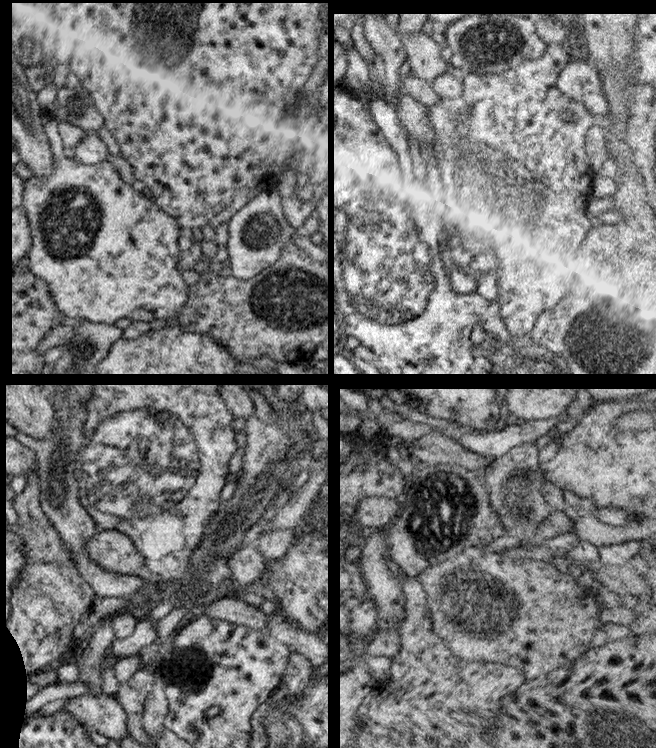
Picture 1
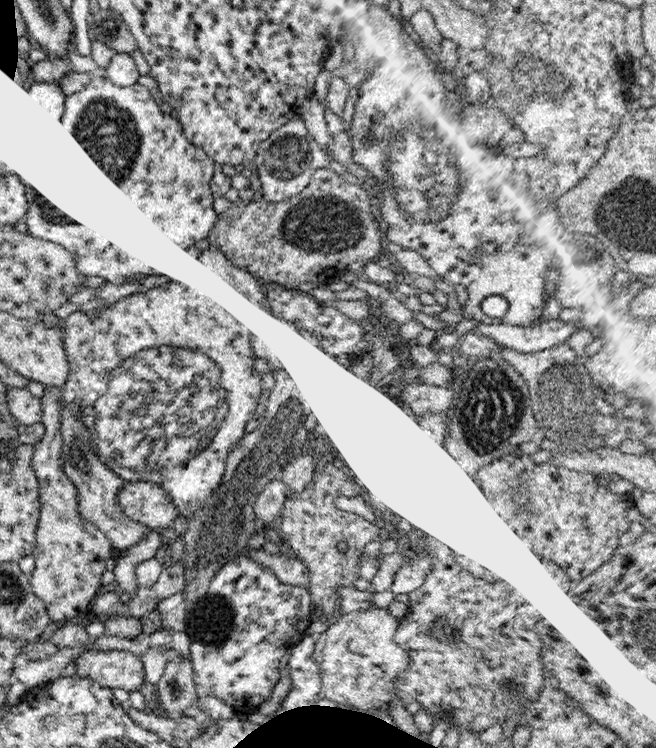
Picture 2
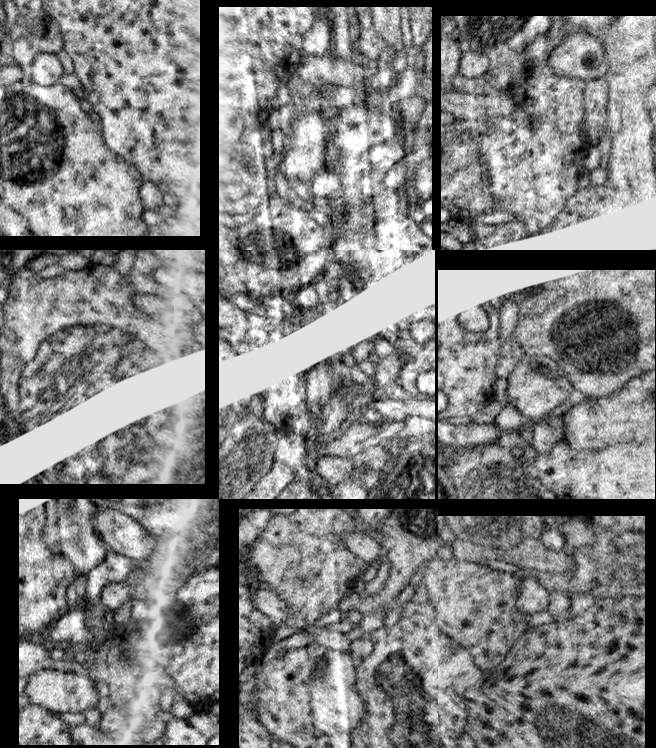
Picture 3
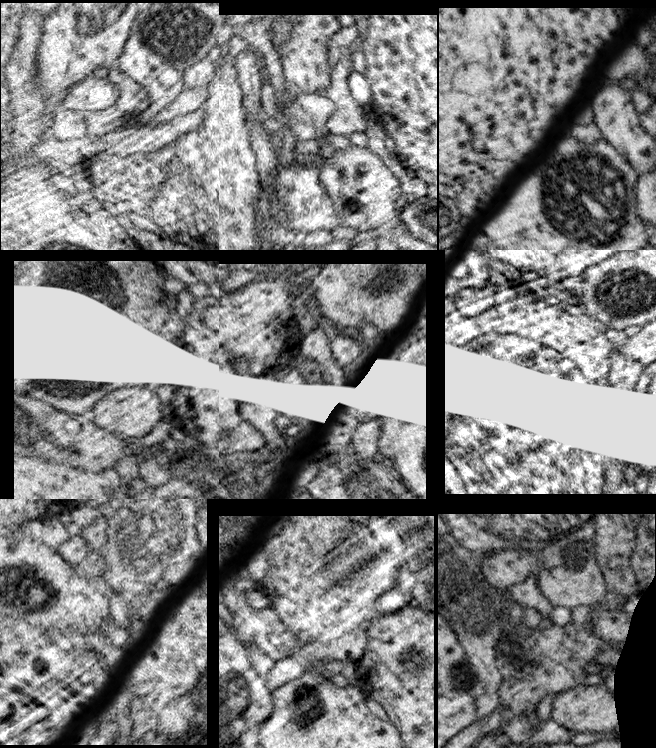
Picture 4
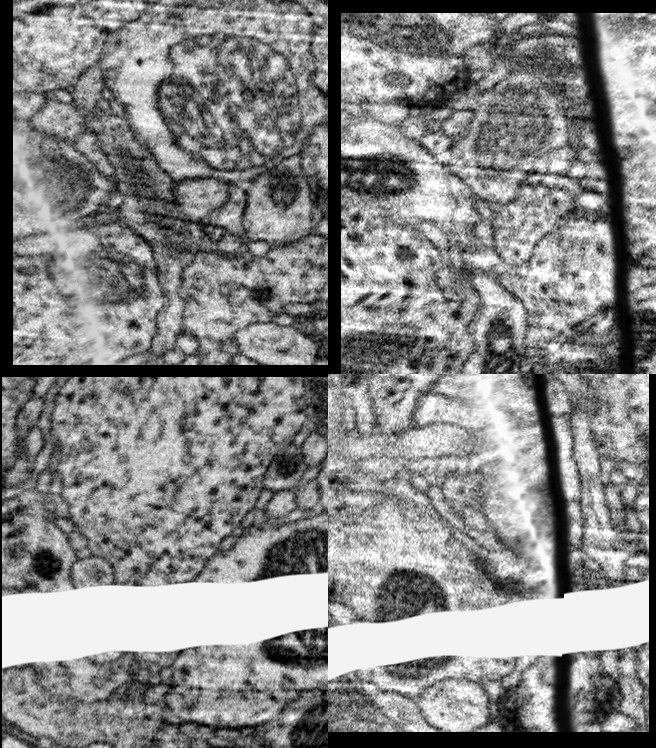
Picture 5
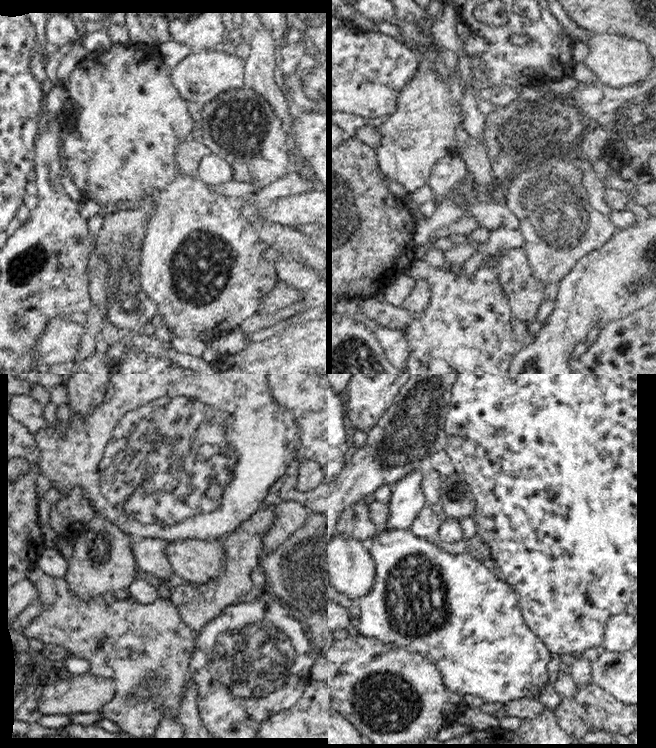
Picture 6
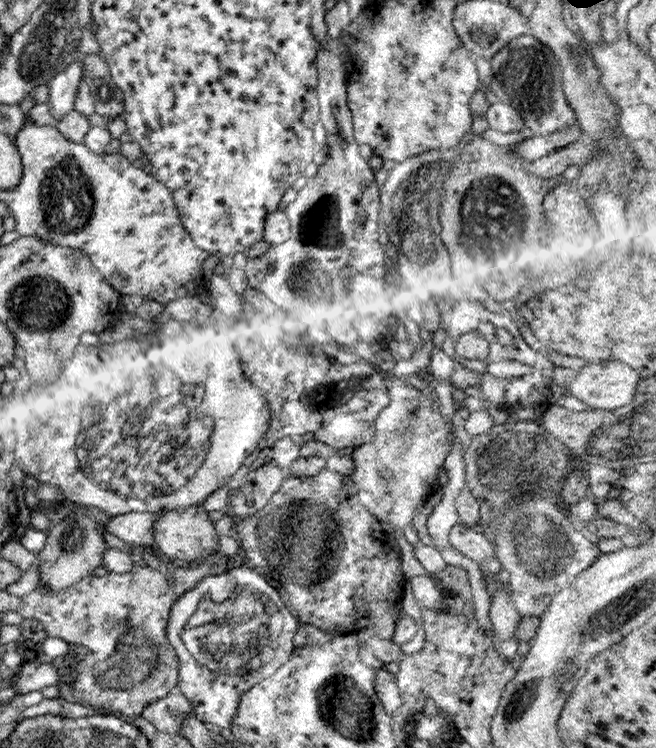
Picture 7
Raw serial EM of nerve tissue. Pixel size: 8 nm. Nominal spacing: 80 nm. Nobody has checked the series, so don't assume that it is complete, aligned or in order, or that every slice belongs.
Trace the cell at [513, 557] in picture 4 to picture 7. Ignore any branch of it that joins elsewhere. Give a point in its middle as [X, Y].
[186, 535]

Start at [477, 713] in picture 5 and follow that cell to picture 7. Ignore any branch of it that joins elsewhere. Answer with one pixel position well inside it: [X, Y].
[606, 386]

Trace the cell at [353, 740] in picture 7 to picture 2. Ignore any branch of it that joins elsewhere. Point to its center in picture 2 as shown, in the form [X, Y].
[360, 663]

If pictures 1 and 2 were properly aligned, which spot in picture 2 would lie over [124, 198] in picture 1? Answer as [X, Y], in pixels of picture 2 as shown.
[154, 122]

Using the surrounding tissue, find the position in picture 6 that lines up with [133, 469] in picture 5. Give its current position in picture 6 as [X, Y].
[597, 510]

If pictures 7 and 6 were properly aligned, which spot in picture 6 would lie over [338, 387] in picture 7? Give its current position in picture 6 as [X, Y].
[363, 55]

